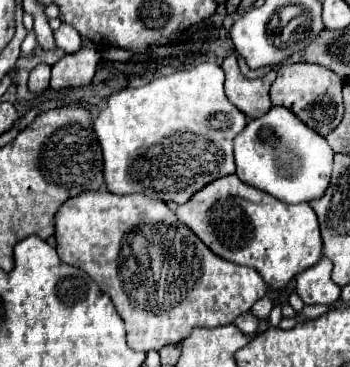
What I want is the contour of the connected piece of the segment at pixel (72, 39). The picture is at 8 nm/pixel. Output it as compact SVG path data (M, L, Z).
M62 23L60 29L54 31L54 41L66 53L74 53L74 51L82 49L82 37L78 35L78 31L74 27L70 27L66 23Z

